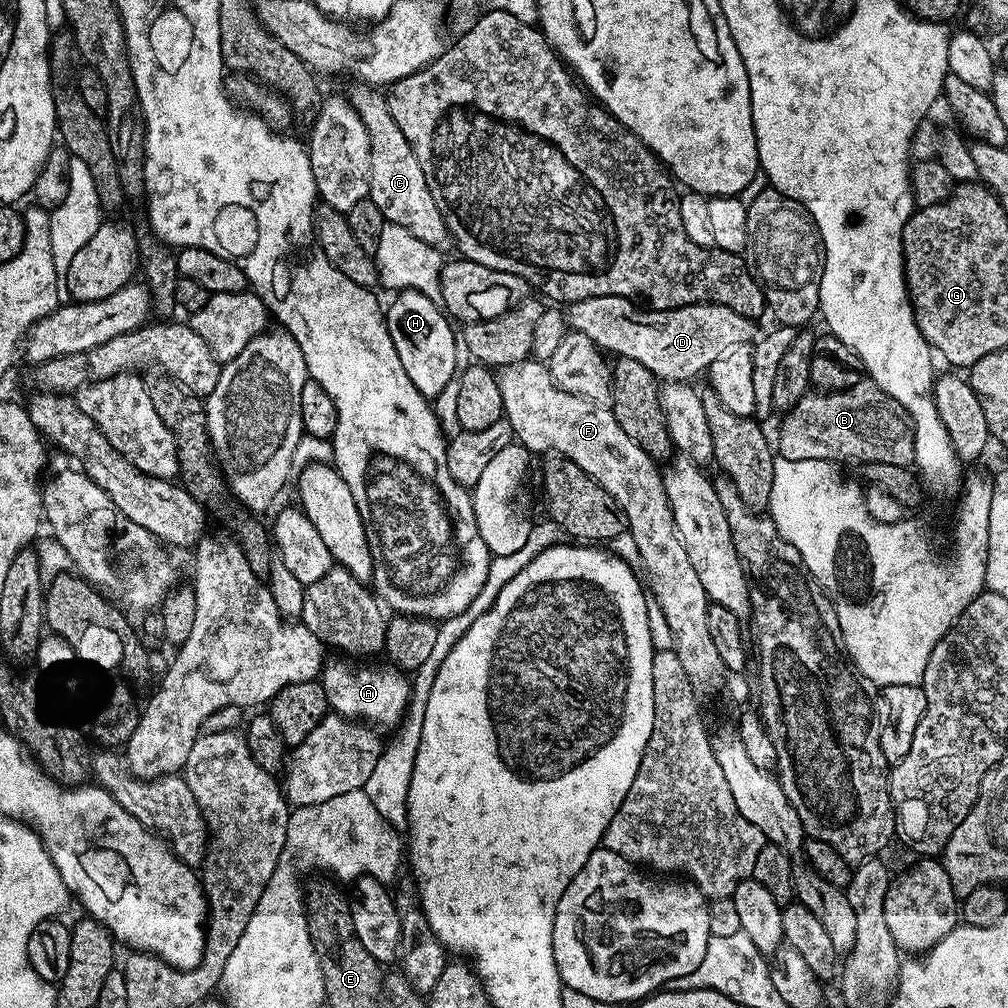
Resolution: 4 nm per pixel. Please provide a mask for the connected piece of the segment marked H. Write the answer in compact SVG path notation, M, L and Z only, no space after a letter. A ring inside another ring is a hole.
M401 291L395 298L397 300L386 308L394 350L398 350L398 358L402 358L406 374L410 374L410 382L414 382L424 396L435 398L446 390L447 384L454 380L458 372L455 364L457 333L452 330L453 321L439 303L422 292Z

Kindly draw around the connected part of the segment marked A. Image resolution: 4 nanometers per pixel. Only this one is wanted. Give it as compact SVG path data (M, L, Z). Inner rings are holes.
M346 662L330 664L323 669L320 682L327 692L329 707L337 715L392 727L403 719L410 703L411 681L401 669L392 664L366 668L358 668Z

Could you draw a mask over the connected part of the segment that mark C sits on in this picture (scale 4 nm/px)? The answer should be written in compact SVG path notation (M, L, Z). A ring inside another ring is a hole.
M360 82L355 86L357 88L350 92L350 99L366 126L366 134L370 134L370 186L366 190L367 199L378 206L378 210L382 210L387 223L404 227L434 249L446 249L450 236L444 215L440 212L438 202L434 202L422 162L418 162L412 153L410 142L406 142L406 134L398 130L394 114L390 114L387 95L371 84Z

